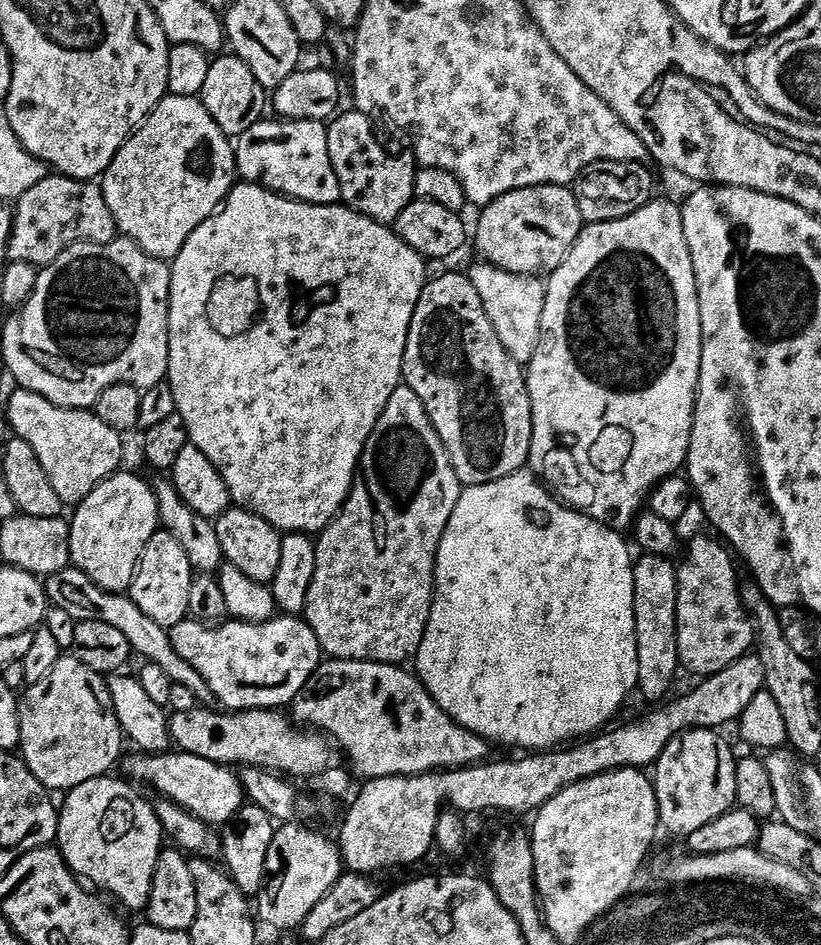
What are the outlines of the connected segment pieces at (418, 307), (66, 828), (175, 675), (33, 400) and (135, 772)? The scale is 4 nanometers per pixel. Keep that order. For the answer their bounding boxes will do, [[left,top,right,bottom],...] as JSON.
[[166,182,434,530],[55,775,166,910],[46,566,213,702],[6,390,124,506],[124,751,246,826]]

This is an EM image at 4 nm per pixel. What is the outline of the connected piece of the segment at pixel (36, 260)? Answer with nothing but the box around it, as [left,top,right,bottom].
[8,174,117,270]

